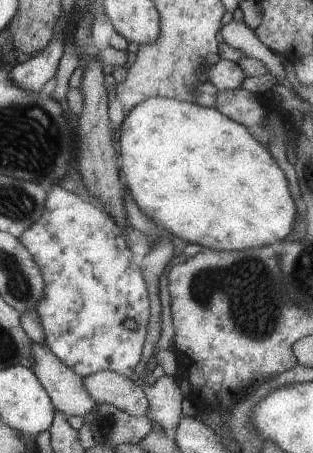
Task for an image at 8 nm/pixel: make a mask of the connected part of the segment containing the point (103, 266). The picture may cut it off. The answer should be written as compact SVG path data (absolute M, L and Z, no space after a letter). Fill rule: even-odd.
M52 184L39 219L17 239L30 253L45 284L35 308L43 330L44 346L79 377L96 371L114 371L129 378L142 360L149 319L148 295L140 269L132 262L131 250L115 220L94 202Z

